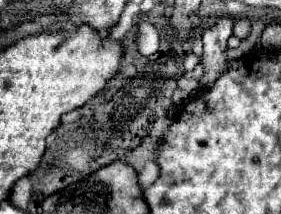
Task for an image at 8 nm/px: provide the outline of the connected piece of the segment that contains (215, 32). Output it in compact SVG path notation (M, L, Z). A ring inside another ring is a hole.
M218 18L212 28L202 30L202 42L204 42L204 58L202 64L206 68L202 76L202 88L208 88L218 74L224 72L226 66L226 42L232 36L232 18Z

